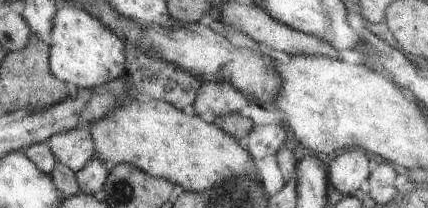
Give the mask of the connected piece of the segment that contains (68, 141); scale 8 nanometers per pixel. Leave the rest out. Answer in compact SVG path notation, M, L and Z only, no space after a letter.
M75 127L64 133L57 133L46 140L55 163L77 172L94 155L94 147L87 128Z

